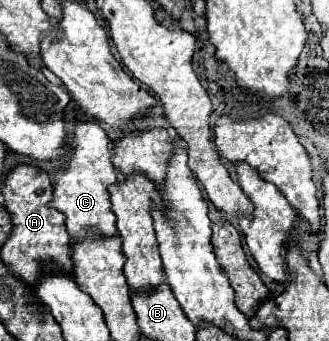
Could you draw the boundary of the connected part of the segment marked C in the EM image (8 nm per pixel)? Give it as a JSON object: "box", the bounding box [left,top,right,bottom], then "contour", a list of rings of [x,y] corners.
{"box":[51,123,117,241],"contour":[[[75,123],[75,137],[73,137],[73,155],[63,171],[55,173],[55,191],[51,205],[65,213],[67,233],[75,241],[79,241],[87,229],[93,229],[101,237],[117,235],[115,215],[111,211],[111,197],[109,185],[115,185],[117,173],[111,163],[111,149],[109,137],[97,123]]]}

